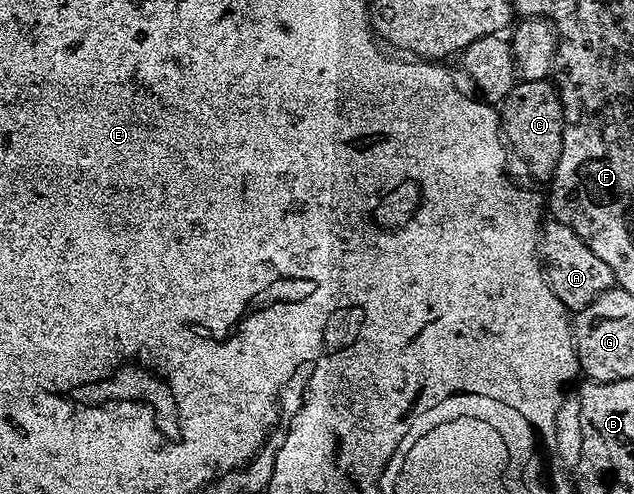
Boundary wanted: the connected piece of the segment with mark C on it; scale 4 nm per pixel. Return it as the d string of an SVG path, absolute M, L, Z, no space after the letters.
M519 79L512 91L500 101L500 127L507 145L522 155L527 170L536 179L543 182L554 179L560 150L564 150L566 115L557 87L549 79Z

